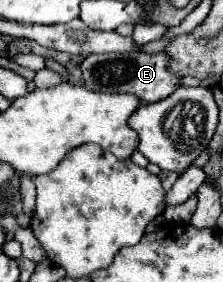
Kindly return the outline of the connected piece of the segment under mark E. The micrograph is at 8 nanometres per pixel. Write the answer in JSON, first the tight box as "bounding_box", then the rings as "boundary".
{"bounding_box":[82,52,182,102],"boundary":[[[126,52],[126,54],[92,54],[82,62],[84,86],[100,92],[128,92],[136,94],[144,102],[158,102],[168,98],[180,88],[182,76],[172,72],[170,58],[164,52],[146,54],[146,52]]]}

